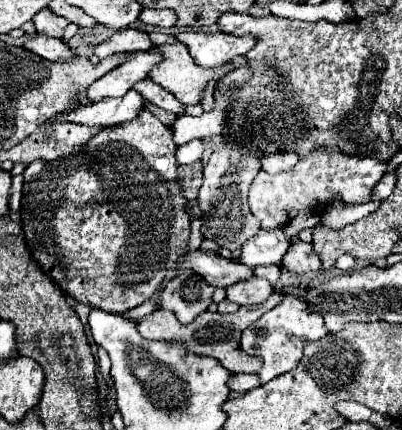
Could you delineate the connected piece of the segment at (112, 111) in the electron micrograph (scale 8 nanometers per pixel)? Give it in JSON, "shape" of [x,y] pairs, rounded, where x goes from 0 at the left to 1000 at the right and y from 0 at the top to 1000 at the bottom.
{"shape":[[[323,207],[308,226],[294,230],[254,230],[244,240],[199,244],[174,263],[144,272],[144,281],[194,286],[194,291],[254,291],[279,295],[308,281],[328,281],[343,272],[343,258],[358,249],[358,230],[343,212]]]}

